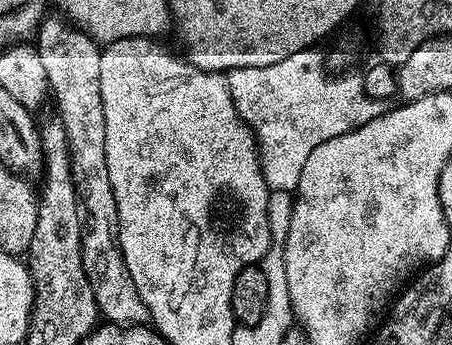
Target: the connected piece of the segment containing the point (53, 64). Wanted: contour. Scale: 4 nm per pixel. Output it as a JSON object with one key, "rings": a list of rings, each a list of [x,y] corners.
{"rings":[[[44,16],[39,22],[33,44],[45,67],[50,96],[59,108],[57,119],[65,127],[69,139],[71,174],[83,219],[81,259],[85,275],[93,287],[100,318],[112,325],[147,325],[151,320],[141,299],[133,275],[125,267],[119,246],[117,199],[113,199],[113,183],[109,183],[109,167],[105,164],[105,107],[101,107],[101,49],[95,40],[62,16]]]}

